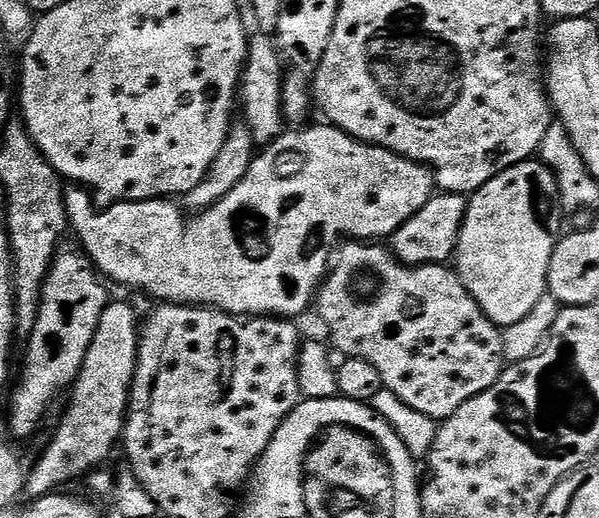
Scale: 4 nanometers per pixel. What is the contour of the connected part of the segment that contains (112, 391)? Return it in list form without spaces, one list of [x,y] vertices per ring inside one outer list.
[[[129,302],[107,303],[104,314],[100,314],[92,346],[88,346],[88,354],[84,354],[84,366],[69,393],[70,405],[50,445],[25,477],[24,492],[27,497],[51,495],[61,489],[58,488],[61,484],[93,473],[99,466],[105,465],[102,463],[113,454],[117,444],[119,447],[126,431],[126,414],[130,411],[130,387],[134,385],[139,335],[140,319],[133,313]]]

